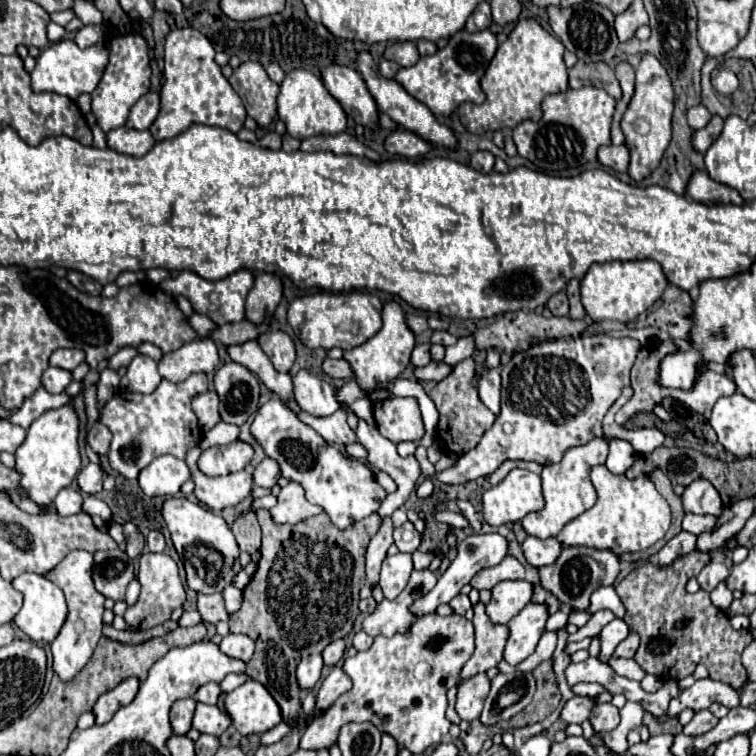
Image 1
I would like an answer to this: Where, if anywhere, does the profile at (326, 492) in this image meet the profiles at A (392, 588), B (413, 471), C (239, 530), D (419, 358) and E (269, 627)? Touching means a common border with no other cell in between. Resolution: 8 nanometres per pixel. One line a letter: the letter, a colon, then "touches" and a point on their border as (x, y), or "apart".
A: apart
B: touches (381, 502)
C: apart
D: apart
E: touches (348, 525)

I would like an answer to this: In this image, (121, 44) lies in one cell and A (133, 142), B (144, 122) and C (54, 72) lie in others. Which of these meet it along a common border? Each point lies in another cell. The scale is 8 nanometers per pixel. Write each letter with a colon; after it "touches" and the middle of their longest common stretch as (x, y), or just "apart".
A: touches (115, 127)
B: touches (135, 103)
C: touches (104, 69)

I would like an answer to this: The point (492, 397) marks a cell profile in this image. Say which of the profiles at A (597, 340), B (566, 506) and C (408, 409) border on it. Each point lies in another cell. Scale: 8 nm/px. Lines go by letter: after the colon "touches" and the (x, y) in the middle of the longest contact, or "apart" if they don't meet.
A: touches (500, 392)
B: apart
C: apart

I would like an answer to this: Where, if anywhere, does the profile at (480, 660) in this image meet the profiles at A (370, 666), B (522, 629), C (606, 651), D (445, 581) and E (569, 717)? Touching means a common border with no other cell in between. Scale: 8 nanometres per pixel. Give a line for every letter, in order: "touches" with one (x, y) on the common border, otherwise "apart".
A: touches (473, 650)
B: touches (506, 641)
C: apart
D: apart
E: apart

